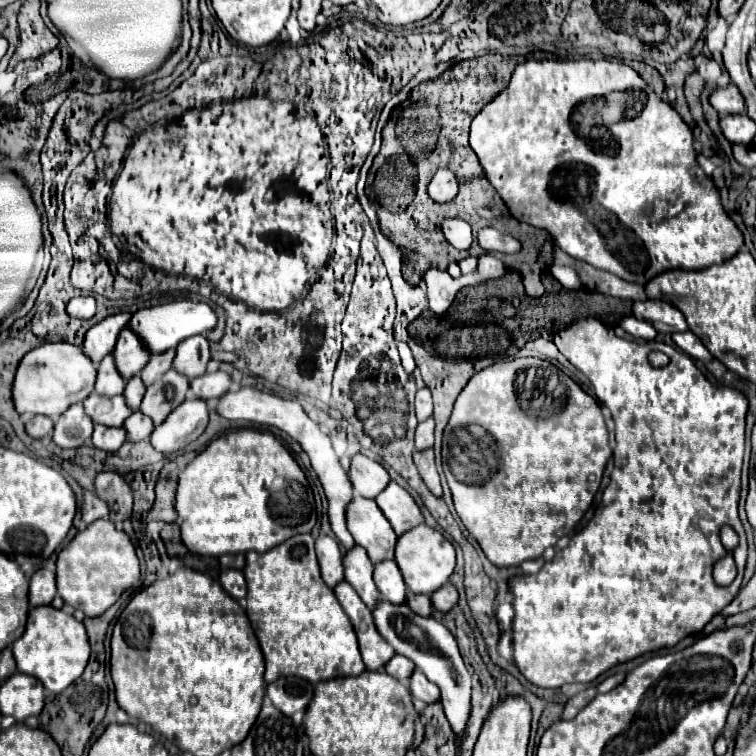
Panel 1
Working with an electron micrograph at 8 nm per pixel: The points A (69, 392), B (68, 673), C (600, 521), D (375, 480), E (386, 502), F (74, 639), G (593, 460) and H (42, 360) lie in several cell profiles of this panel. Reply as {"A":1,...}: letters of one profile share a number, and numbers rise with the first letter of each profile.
{"A":1,"B":2,"C":3,"D":4,"E":5,"F":2,"G":6,"H":1}

